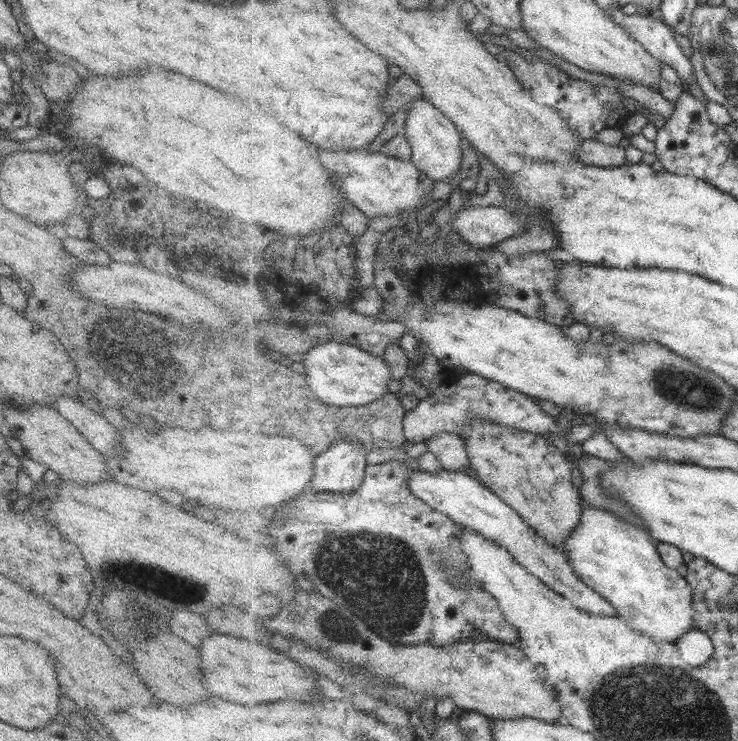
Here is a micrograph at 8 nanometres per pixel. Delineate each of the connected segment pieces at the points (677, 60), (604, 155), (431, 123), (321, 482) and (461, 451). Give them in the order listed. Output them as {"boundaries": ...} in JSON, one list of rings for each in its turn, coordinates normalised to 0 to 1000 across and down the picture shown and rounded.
{"boundaries":[[[[840,8],[820,13],[822,20],[833,26],[833,31],[847,36],[860,54],[877,66],[882,74],[898,85],[908,88],[930,115],[939,111],[938,80],[928,76],[923,62],[915,54],[915,45],[905,32],[890,20],[863,18],[848,20]]],[[[808,188],[790,189],[779,208],[787,212],[787,219],[809,225],[847,224],[850,217],[848,201],[837,196],[828,197]]],[[[568,130],[565,134],[551,146],[550,163],[545,177],[557,193],[558,217],[588,244],[611,242],[625,232],[626,178],[610,158],[603,157],[600,151],[583,140],[576,130]]],[[[469,590],[427,618],[420,659],[430,664],[481,664],[492,653],[499,607],[485,592]]],[[[600,583],[587,588],[579,601],[604,634],[625,637],[625,634],[638,630],[637,610],[633,609],[633,598],[625,588],[611,583]]]]}

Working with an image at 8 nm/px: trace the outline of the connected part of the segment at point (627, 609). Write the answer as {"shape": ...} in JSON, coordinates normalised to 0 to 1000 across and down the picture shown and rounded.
{"shape":[[[787,598],[774,601],[774,633],[778,652],[785,659],[789,675],[787,707],[779,713],[771,729],[766,731],[766,744],[790,787],[805,794],[817,807],[836,822],[837,831],[863,843],[882,861],[915,869],[931,852],[942,850],[944,822],[940,819],[940,794],[931,780],[916,768],[907,767],[882,731],[879,718],[836,699],[833,692],[795,680],[787,657],[790,642],[779,619],[790,617],[793,610]]]}

